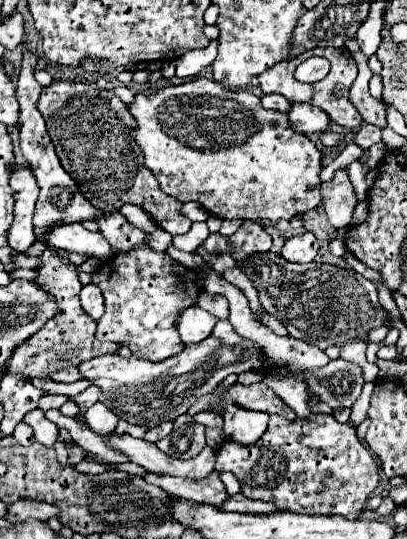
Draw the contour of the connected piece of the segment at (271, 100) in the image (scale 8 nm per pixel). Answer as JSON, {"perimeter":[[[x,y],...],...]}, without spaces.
{"perimeter":[[[279,94],[263,96],[263,98],[261,98],[261,102],[263,102],[263,106],[265,106],[265,108],[283,110],[283,112],[287,112],[287,110],[289,110],[289,106],[291,106],[291,102],[289,102],[289,100],[285,100],[285,98],[283,98],[283,96],[279,96]]]}

